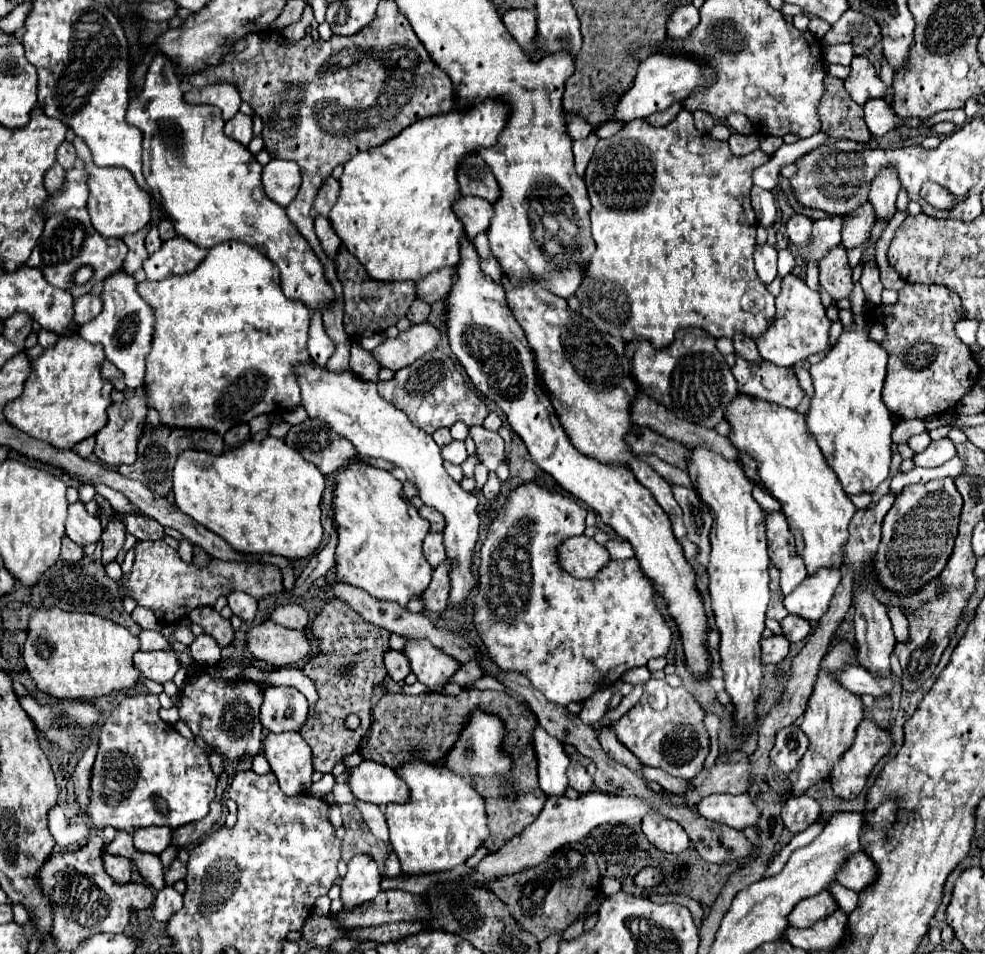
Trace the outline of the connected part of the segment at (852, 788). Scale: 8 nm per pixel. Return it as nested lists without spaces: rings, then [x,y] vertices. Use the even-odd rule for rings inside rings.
[[[864,719],[858,727],[856,727],[856,737],[854,737],[854,743],[852,747],[840,757],[840,763],[832,769],[832,775],[830,775],[830,785],[832,785],[832,791],[836,797],[840,799],[854,799],[862,793],[864,785],[866,785],[866,779],[870,775],[870,771],[874,769],[874,765],[890,751],[892,747],[892,739],[886,731],[882,731],[874,721],[868,721]]]

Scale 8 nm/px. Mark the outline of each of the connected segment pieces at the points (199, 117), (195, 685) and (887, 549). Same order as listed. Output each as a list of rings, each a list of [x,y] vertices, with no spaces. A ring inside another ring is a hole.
[[[156,55],[150,61],[142,89],[130,95],[126,121],[144,133],[144,177],[152,191],[160,193],[162,209],[174,223],[178,235],[192,239],[198,247],[204,249],[210,249],[230,239],[242,241],[252,247],[256,245],[272,263],[278,265],[282,277],[282,291],[286,297],[302,301],[308,309],[318,311],[328,309],[334,303],[334,289],[324,277],[324,265],[320,263],[318,255],[288,219],[286,209],[268,199],[268,195],[264,193],[260,181],[262,165],[248,151],[248,147],[240,147],[240,143],[224,135],[224,121],[220,119],[220,111],[216,111],[216,107],[192,107],[184,103],[180,79],[176,77],[174,67],[164,55]]]
[[[188,675],[186,687],[180,695],[180,719],[192,729],[194,735],[202,737],[208,745],[220,751],[226,759],[238,761],[242,757],[254,757],[262,747],[260,727],[260,703],[262,691],[256,683],[230,683],[224,679],[212,679],[210,675]]]
[[[946,477],[904,487],[882,523],[882,541],[874,557],[878,583],[896,595],[912,595],[938,577],[954,549],[960,509],[962,495],[958,493],[954,479]]]

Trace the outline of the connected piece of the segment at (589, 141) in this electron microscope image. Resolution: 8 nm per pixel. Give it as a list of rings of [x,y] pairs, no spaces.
[[[590,135],[586,139],[580,139],[580,141],[574,141],[574,157],[576,157],[576,173],[580,177],[584,177],[584,171],[586,171],[586,165],[592,157],[592,151],[598,143],[598,137],[596,135]]]

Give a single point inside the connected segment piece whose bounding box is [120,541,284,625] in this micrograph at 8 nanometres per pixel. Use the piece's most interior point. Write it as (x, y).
(160, 580)

